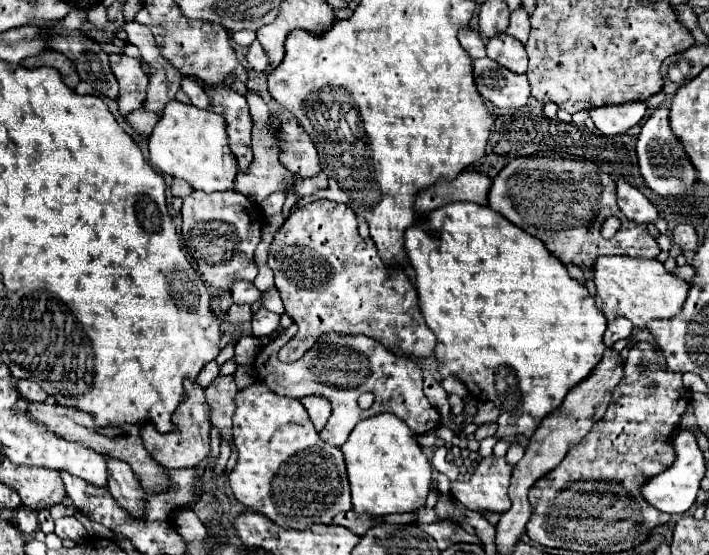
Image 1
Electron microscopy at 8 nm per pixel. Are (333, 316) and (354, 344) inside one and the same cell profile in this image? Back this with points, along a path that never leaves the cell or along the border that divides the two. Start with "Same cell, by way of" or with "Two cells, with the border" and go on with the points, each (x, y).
Two cells, with the border (309, 350), (318, 341), (318, 338), (324, 334), (335, 332), (341, 335), (366, 335), (371, 337), (371, 339), (376, 339), (387, 349), (393, 351)

